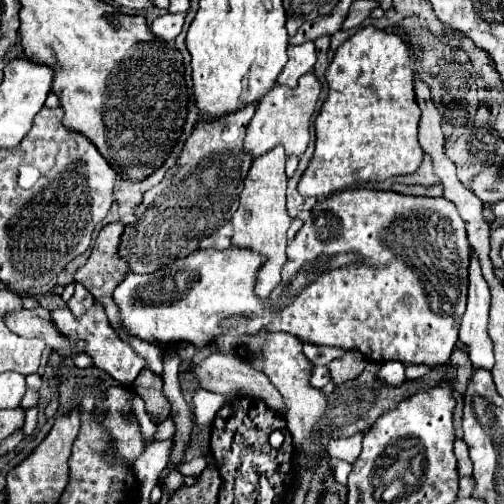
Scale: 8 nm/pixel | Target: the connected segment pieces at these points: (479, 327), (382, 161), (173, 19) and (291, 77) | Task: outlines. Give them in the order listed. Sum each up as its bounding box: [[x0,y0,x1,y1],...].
[[460,254,494,370],[298,26,424,198],[151,13,186,42],[276,42,316,88]]

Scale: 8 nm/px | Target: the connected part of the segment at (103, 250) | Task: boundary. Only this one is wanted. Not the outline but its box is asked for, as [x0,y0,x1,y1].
[76,222,130,312]

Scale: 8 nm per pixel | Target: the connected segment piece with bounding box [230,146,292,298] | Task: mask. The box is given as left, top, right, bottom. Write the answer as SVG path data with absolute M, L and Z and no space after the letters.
M282 146L272 148L268 154L262 154L260 158L254 158L252 168L248 172L244 190L240 194L240 206L232 216L232 246L252 248L264 256L268 256L268 262L260 268L256 292L266 298L274 286L280 284L280 270L286 262L286 232L292 222L292 218L286 212L286 174L284 174L284 158L286 152Z

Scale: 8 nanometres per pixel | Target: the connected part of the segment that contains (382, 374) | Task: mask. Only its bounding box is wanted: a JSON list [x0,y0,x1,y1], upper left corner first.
[376,362,406,386]

